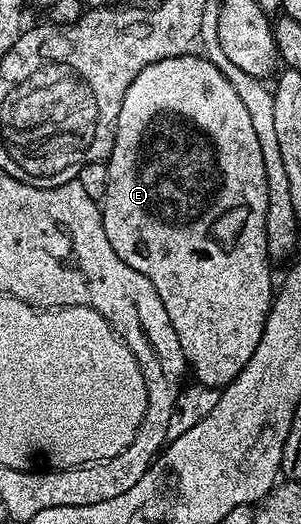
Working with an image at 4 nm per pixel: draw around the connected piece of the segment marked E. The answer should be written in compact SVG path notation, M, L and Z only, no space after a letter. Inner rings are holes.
M188 53L186 55L178 55L172 59L166 59L165 61L157 61L145 69L141 69L141 73L137 73L137 77L133 81L133 85L129 85L129 89L125 89L125 101L121 101L121 113L117 113L117 125L115 126L113 149L111 150L111 154L108 155L105 160L105 164L108 169L108 183L107 192L105 192L104 197L101 200L101 210L103 213L103 228L105 229L105 233L109 234L111 243L114 243L115 250L117 250L119 255L123 256L123 259L128 259L131 264L135 265L135 267L140 267L142 271L147 271L147 274L151 275L151 279L154 279L155 286L157 286L160 291L159 297L161 297L161 301L165 305L165 313L169 313L169 321L173 323L173 329L181 341L181 349L187 358L187 365L190 374L192 376L195 374L196 377L199 378L196 380L198 380L202 386L222 389L239 376L241 369L245 369L245 365L249 361L249 357L253 357L253 353L257 349L257 345L263 336L263 330L267 324L267 315L271 311L271 305L273 302L273 287L271 291L270 267L272 264L269 262L266 245L267 183L265 161L262 160L260 142L257 141L256 130L254 130L252 126L252 118L249 117L249 111L246 109L244 102L241 101L241 97L238 96L238 91L236 91L229 79L223 75L218 65L211 64L210 61L208 61L207 58L204 58L202 54L195 54L196 53ZM135 223L147 223L147 227L143 227L143 231L139 231L139 227L135 227Z

